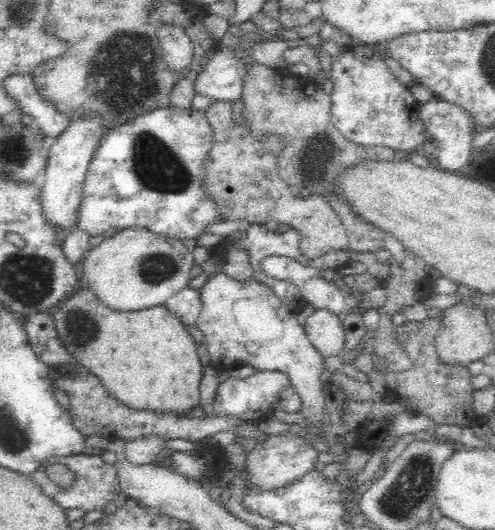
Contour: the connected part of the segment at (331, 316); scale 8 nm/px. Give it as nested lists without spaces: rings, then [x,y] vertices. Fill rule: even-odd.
[[[315,309],[311,317],[307,317],[305,333],[311,341],[311,345],[317,349],[317,353],[325,359],[339,357],[345,351],[345,327],[341,323],[341,317],[335,313],[329,313],[327,309]]]

